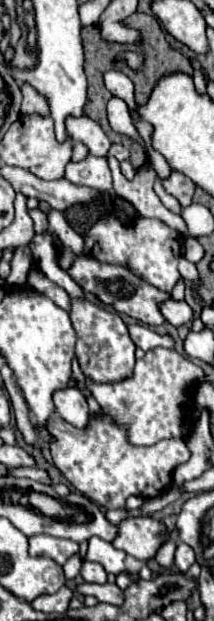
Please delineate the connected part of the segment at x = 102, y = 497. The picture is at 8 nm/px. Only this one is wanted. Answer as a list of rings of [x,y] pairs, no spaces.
[[[54,415],[48,423],[48,431],[56,437],[56,441],[50,443],[54,465],[82,495],[106,509],[124,507],[130,495],[144,499],[164,495],[170,489],[174,467],[190,459],[190,451],[182,439],[164,439],[152,447],[128,443],[126,429],[116,425],[108,415],[102,419],[90,417],[86,429],[76,429]]]

